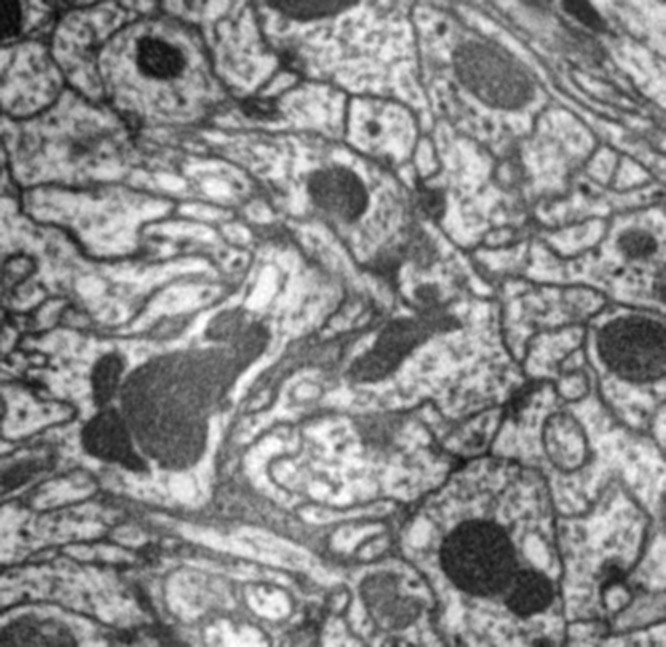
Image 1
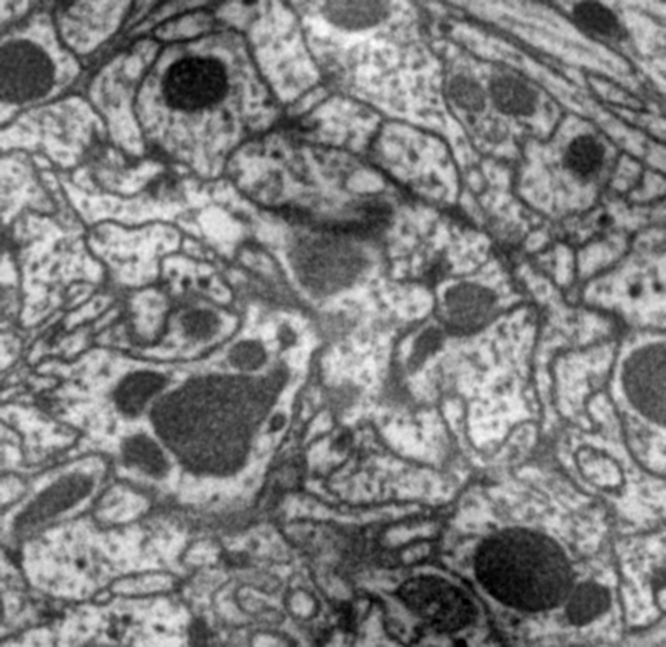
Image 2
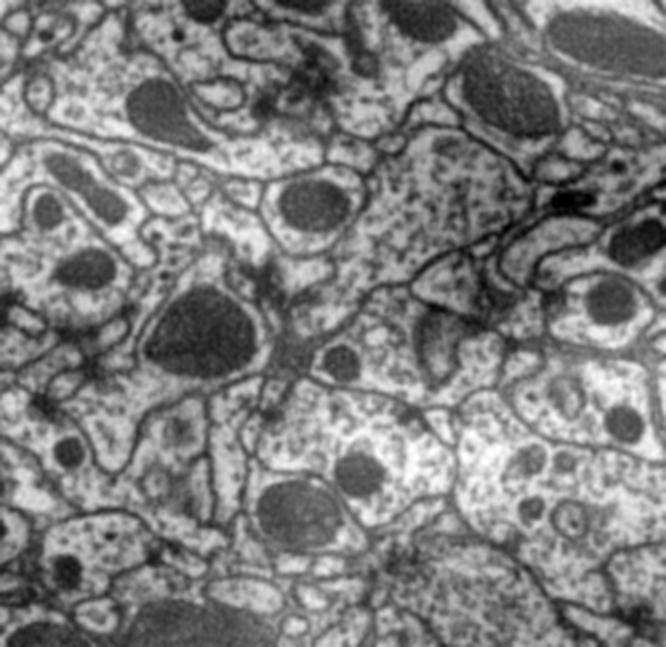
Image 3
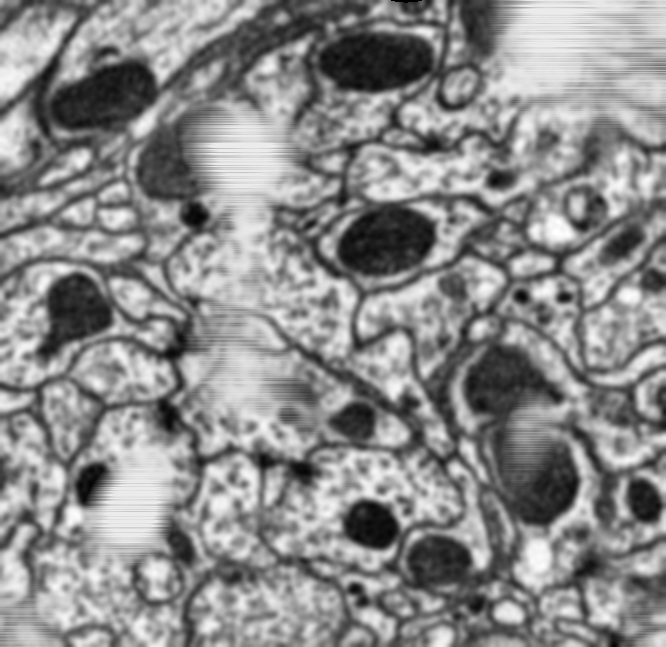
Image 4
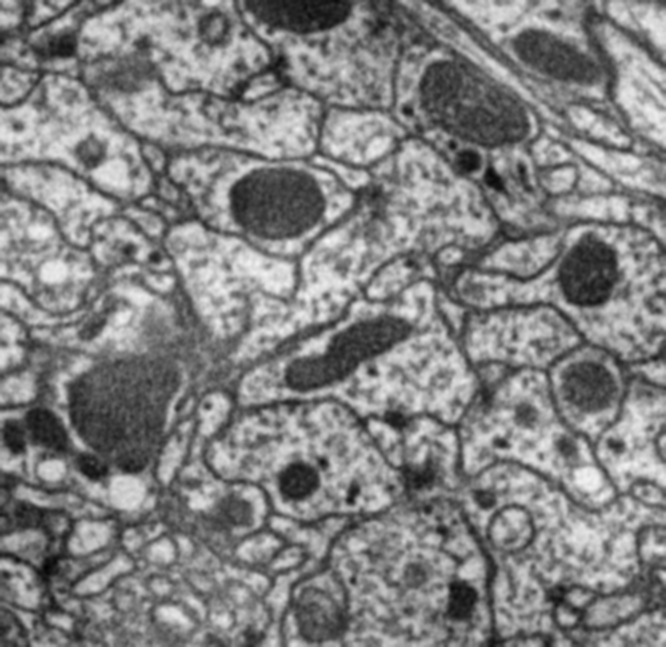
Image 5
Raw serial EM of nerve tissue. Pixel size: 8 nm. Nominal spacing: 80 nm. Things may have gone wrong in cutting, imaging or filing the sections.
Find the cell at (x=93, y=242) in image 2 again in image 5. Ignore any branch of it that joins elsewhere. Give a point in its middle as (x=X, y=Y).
(x=77, y=206)

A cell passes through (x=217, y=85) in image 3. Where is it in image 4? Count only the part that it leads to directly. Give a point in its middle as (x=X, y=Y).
(x=546, y=139)

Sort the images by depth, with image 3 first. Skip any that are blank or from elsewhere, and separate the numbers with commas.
3, 4, 5, 1, 2

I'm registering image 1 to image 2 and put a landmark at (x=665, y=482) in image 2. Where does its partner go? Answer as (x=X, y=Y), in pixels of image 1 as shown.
(x=622, y=448)

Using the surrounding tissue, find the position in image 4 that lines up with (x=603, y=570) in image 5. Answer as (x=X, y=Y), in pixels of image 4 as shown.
(x=67, y=613)

